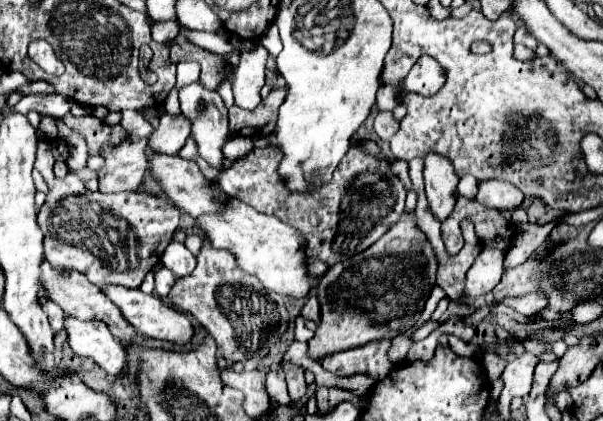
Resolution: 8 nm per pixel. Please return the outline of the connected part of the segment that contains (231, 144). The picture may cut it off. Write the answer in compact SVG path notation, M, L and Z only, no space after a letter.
M231 137L225 143L225 158L227 159L240 159L243 155L247 155L253 149L253 139L247 137Z

